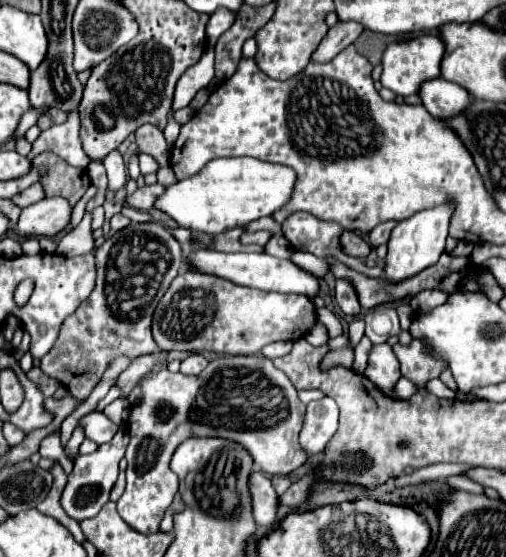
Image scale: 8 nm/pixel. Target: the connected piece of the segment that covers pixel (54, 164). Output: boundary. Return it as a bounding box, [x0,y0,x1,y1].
[32,152,89,205]

